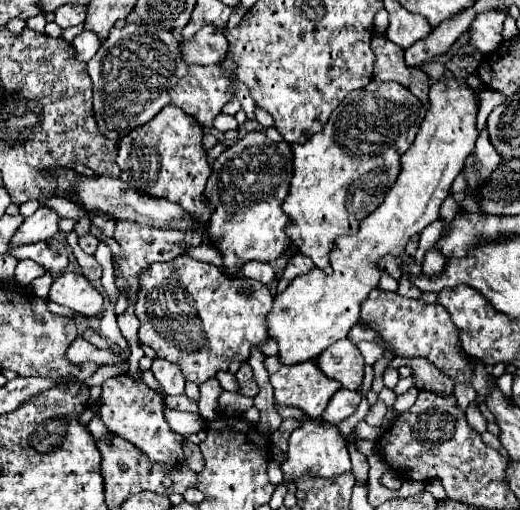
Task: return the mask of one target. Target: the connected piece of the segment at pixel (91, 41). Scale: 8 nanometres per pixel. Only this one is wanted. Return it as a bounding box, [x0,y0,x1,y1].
[71,32,99,62]

